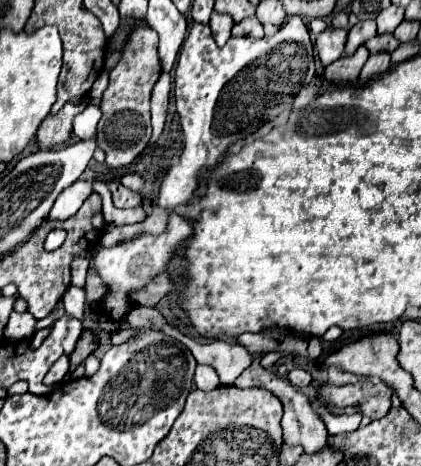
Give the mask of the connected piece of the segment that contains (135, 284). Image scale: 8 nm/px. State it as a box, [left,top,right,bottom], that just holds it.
[94,213,192,321]

